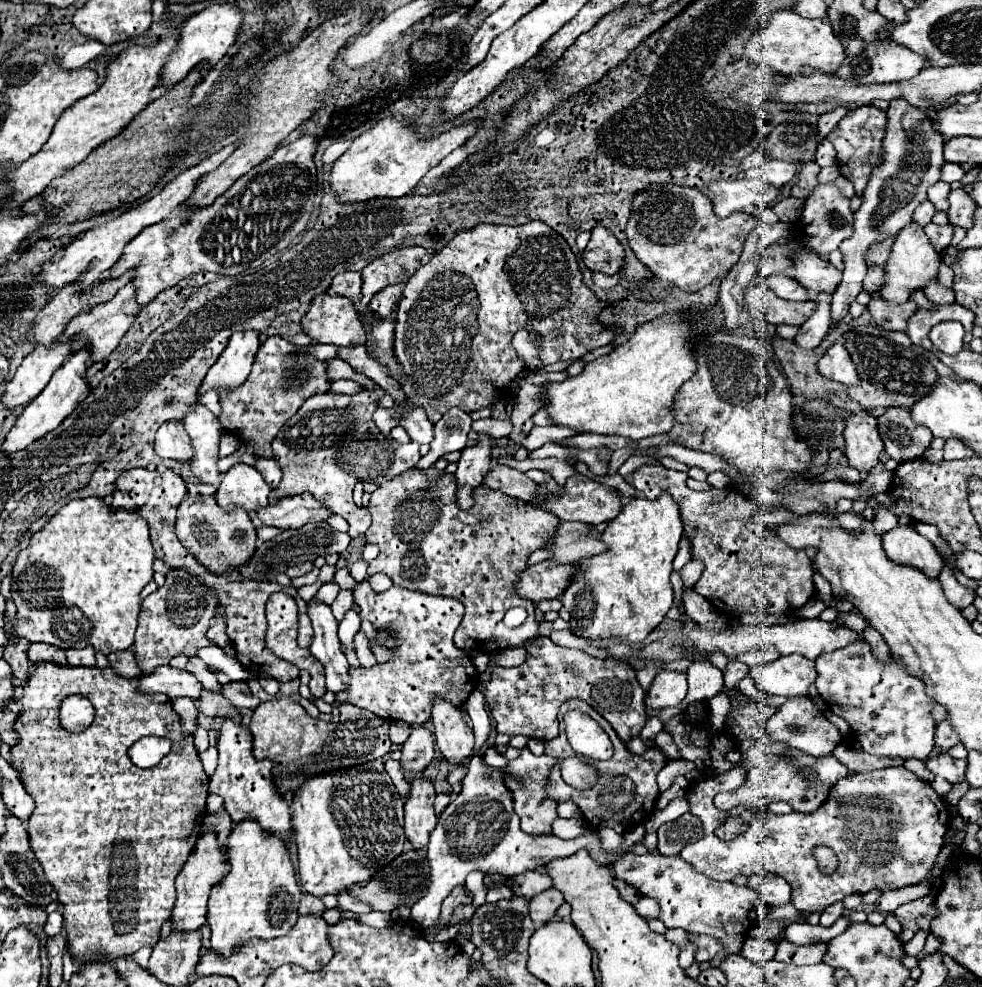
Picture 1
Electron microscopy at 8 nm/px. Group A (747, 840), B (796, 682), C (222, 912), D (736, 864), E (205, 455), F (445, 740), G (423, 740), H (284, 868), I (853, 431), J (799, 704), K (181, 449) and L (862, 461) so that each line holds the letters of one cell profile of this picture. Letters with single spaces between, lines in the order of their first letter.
A D
B
C H
E
F
G
I L
J
K

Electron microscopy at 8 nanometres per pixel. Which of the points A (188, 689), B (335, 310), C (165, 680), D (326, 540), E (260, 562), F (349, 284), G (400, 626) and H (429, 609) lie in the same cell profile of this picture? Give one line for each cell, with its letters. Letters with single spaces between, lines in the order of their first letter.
A C
B
D E
F
G H

